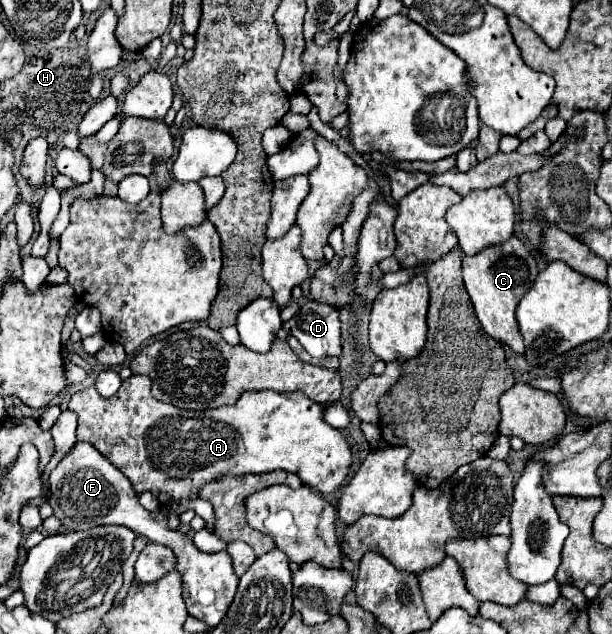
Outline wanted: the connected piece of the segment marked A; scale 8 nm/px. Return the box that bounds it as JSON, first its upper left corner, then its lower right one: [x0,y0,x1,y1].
[68,375,352,505]

